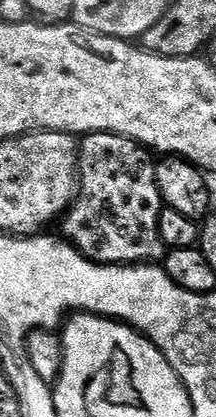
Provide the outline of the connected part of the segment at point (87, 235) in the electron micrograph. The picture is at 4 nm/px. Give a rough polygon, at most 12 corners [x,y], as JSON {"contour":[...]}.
{"contour":[[85,134],[61,236],[102,265],[164,246],[151,150]]}

